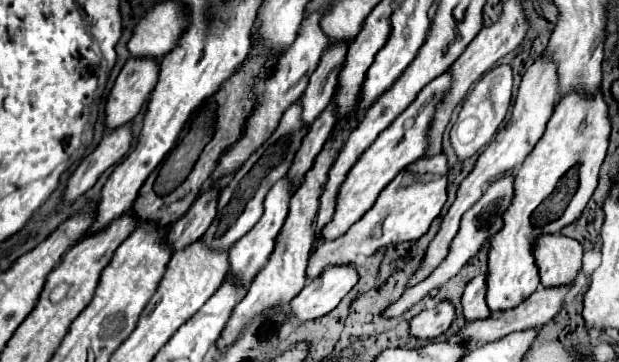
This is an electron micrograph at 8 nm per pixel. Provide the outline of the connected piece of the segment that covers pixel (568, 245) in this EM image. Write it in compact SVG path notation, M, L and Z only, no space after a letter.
M547 234L533 242L535 264L541 272L543 286L569 284L581 272L583 248L577 240L563 234Z

